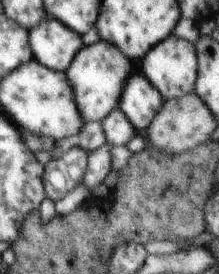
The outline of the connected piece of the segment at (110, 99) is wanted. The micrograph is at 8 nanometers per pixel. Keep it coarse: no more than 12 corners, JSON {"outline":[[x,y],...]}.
{"outline":[[101,39],[66,76],[84,123],[119,106],[133,61]]}

